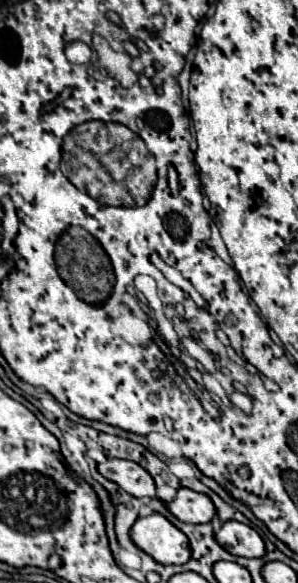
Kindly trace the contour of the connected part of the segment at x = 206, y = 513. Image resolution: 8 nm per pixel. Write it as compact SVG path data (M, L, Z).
M179 488L175 500L163 502L167 510L181 522L185 524L201 524L201 522L211 522L215 516L215 506L213 502L199 492L193 492L189 488Z

